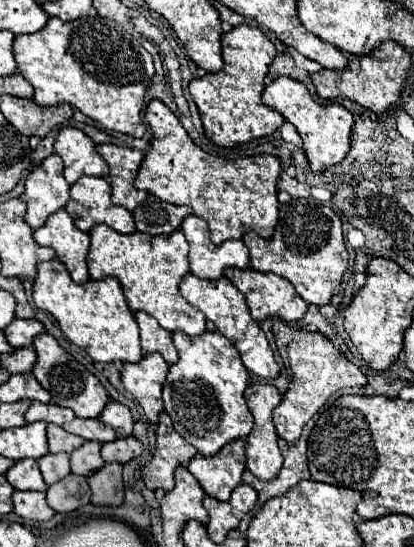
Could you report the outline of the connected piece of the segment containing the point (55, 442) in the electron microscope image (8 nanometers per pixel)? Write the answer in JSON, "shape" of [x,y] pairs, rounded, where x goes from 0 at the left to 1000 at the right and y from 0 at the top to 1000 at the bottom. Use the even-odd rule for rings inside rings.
{"shape":[[[114,777],[114,803],[118,803],[118,828],[147,828],[147,824],[176,828],[205,810],[205,803],[196,803],[191,795],[171,795],[138,777]]]}

